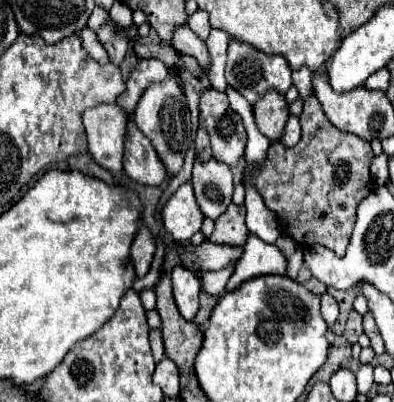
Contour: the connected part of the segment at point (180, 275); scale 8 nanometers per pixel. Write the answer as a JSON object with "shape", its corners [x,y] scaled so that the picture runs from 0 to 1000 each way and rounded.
{"shape":[[[459,659],[434,674],[434,699],[439,699],[439,739],[454,764],[454,779],[475,799],[485,799],[495,789],[495,779],[505,774],[510,704],[490,674],[480,674]]]}

